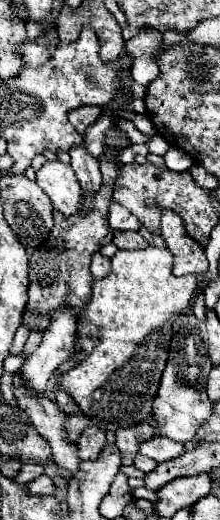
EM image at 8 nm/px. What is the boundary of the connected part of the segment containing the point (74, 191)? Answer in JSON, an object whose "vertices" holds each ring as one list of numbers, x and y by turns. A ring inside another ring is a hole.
{"vertices":[[47,161,37,171,37,185,51,199,53,207,63,215,75,215,79,211,81,187,71,171,71,165,61,161]]}

